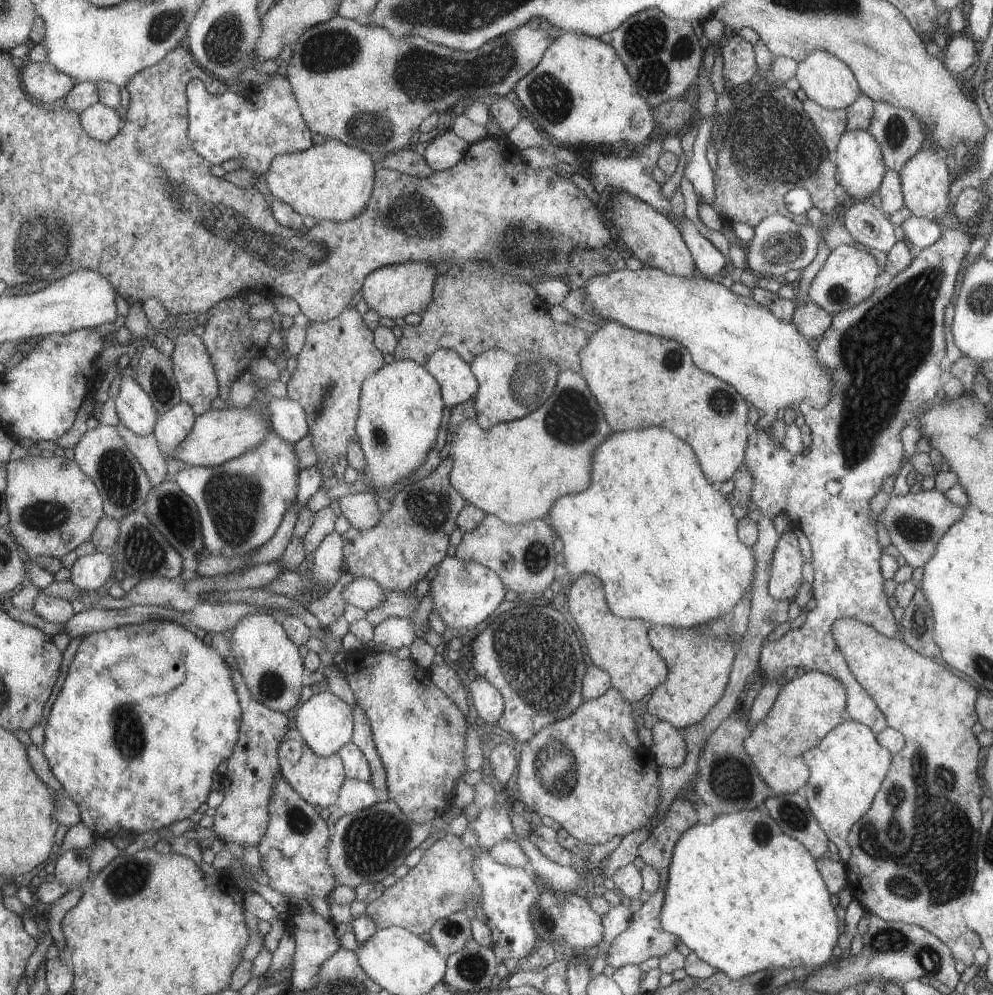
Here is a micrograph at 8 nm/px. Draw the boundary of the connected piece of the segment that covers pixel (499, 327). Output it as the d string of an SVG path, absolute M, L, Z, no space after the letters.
M465 261L462 268L453 266L447 273L437 276L432 302L429 302L427 309L420 314L420 317L421 321L417 326L403 326L401 337L396 340L392 353L394 361L406 359L424 366L434 352L443 348L453 350L465 363L470 364L477 354L489 348L502 349L511 353L527 350L538 351L548 357L557 364L560 372L568 369L580 373L579 353L588 345L587 332L567 323L553 322L549 318L547 305L536 294L533 287L508 273L500 273L494 267L491 268L489 263L477 265L473 261Z

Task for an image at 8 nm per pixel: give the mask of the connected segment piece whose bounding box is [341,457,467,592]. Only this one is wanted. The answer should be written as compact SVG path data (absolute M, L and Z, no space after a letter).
M447 457L441 460L431 474L421 480L409 480L405 485L393 492L393 498L388 500L389 509L380 514L379 521L369 529L351 527L341 535L343 569L352 577L366 577L373 580L383 592L404 592L419 578L423 579L430 568L444 561L447 550L447 538L455 530L455 516L460 514L467 504L448 482L452 463Z

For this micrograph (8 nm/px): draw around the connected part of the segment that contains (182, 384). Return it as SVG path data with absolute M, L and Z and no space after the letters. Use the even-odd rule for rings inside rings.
M188 328L185 334L179 335L174 345L169 358L172 360L172 370L175 372L176 384L180 390L180 401L190 406L195 417L200 416L210 409L210 403L219 394L219 380L216 379L215 368L211 366L211 360L200 338L194 336Z

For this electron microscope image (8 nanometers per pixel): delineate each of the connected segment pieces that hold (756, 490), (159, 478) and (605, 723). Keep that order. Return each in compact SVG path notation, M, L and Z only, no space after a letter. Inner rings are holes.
M943 228L941 237L934 244L916 252L912 262L904 270L888 278L864 301L832 315L830 326L819 339L817 365L831 372L833 394L829 394L829 402L819 410L801 404L801 412L813 436L806 456L791 456L781 451L762 430L751 430L748 450L745 452L746 465L753 476L750 500L757 505L762 517L772 519L780 512L789 516L792 525L800 529L809 540L814 571L811 587L815 608L806 613L805 622L799 628L787 630L777 641L763 641L758 666L761 674L782 680L785 669L803 668L805 672L816 671L837 679L844 687L845 718L862 723L875 733L888 727L887 720L880 708L876 707L875 700L856 682L848 670L847 663L833 643L831 627L837 619L850 617L872 627L885 637L897 636L897 624L891 618L887 599L881 592L883 580L879 574L879 556L882 548L875 542L877 523L873 523L873 518L876 516L869 512L867 500L874 496L875 492L879 492L883 476L889 474L895 478L898 473L897 468L903 454L901 440L897 438L899 430L907 422L918 418L917 414L925 411L933 403L937 390L942 388L939 362L946 356L945 338L941 328L943 312L955 290L957 272L972 242L971 229Z
M119 423L118 430L124 443L144 468L151 486L156 486L164 480L166 475L165 456L152 435L137 435Z
M609 688L602 696L598 698L584 701L581 707L576 709L569 717L560 719L559 721L545 725L540 729L532 738L525 741L523 744L517 746L518 762L514 775L514 779L510 784L510 795L514 798L517 807L534 812L539 817L547 817L554 820L559 824L562 830L567 832L573 840L584 843L585 845L603 845L607 840L613 836L623 837L631 833L634 829L639 829L645 824L649 823L650 819L654 820L654 826L662 821L665 813L656 812L657 794L655 794L655 766L650 758L650 755L645 752L647 748L641 748L639 740L635 738L635 722L631 718L631 706L629 703L624 702L623 696L620 692Z

